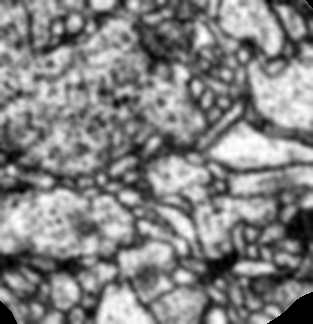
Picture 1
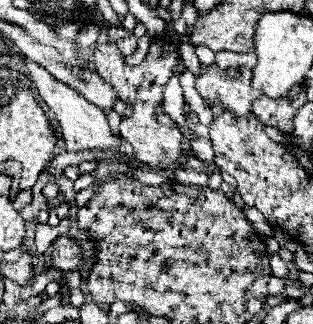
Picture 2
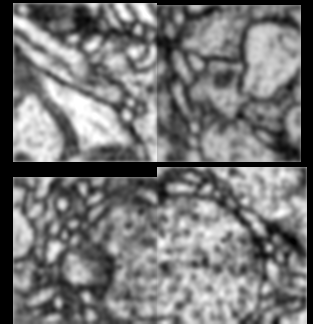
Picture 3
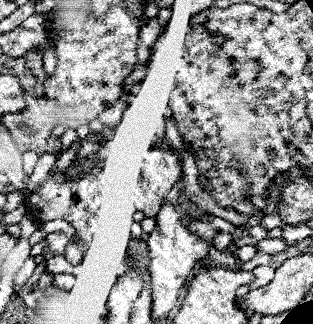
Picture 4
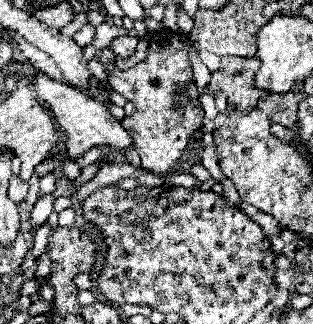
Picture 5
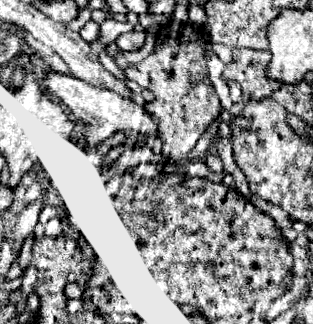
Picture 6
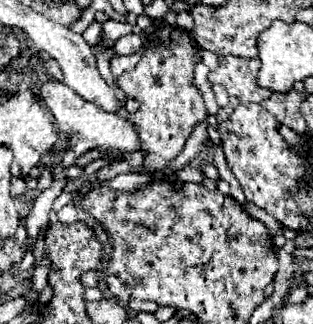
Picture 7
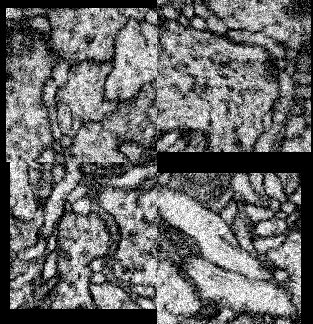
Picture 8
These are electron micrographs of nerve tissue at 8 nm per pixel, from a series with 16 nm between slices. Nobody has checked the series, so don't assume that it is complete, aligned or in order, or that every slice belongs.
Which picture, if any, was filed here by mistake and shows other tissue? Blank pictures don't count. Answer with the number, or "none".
none

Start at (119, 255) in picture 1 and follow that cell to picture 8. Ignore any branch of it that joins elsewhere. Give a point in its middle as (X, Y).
(85, 86)

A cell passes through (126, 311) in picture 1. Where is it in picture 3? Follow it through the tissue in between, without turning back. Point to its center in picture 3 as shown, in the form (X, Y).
(273, 52)

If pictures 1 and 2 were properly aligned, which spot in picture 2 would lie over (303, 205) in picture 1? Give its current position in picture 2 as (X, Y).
(72, 36)

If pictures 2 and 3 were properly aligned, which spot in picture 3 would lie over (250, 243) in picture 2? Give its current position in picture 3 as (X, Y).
(245, 245)

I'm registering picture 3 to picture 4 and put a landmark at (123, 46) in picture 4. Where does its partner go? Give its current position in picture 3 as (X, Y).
(257, 202)

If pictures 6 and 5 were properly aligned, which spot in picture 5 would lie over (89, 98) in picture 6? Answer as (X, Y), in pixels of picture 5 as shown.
(75, 108)

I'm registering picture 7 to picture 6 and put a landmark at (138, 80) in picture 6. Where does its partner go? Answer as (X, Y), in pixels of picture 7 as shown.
(126, 88)

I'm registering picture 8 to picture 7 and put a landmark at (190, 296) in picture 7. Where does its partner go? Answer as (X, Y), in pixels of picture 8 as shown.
(197, 116)

